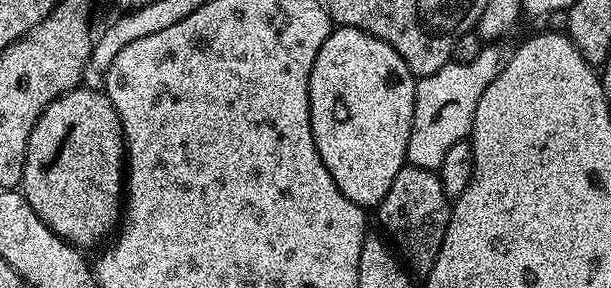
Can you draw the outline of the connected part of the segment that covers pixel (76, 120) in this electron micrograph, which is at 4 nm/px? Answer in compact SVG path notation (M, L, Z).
M86 85L76 86L59 96L38 117L25 153L22 194L55 235L77 248L89 249L95 243L103 244L117 230L122 219L122 196L125 191L126 148L118 113L103 90L91 91Z

